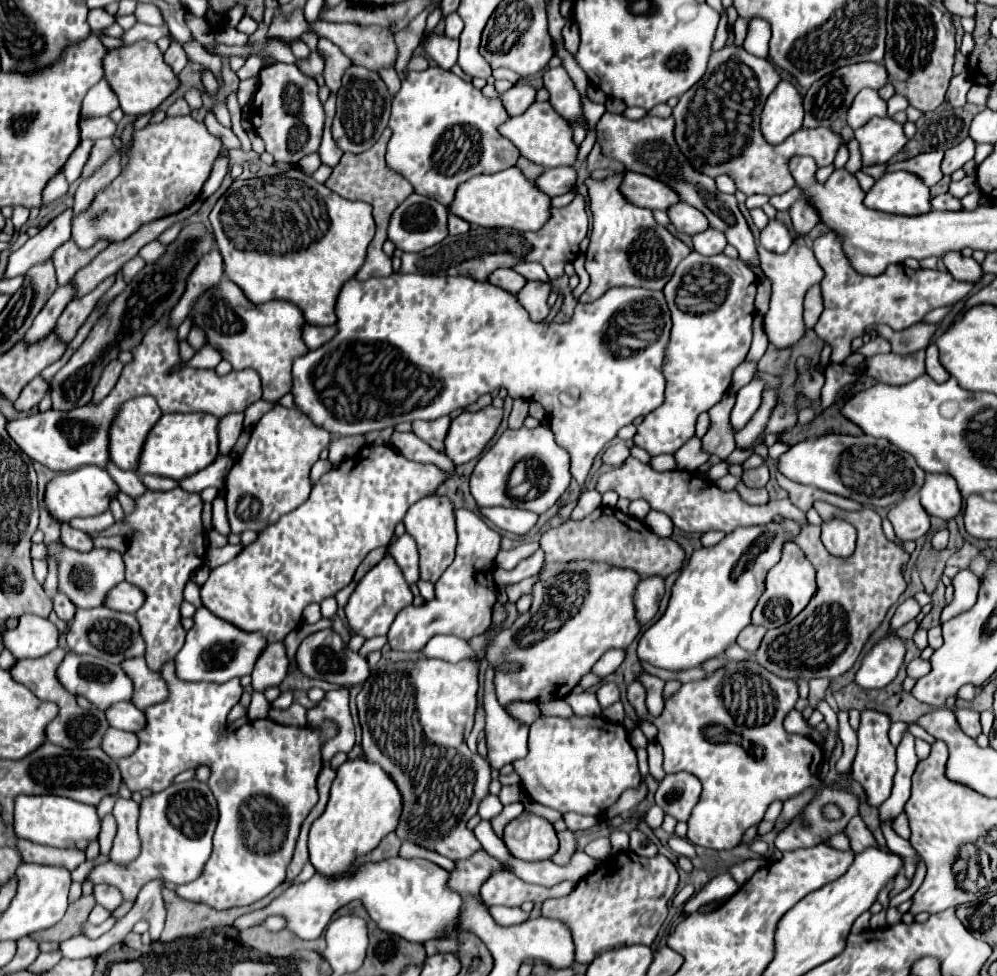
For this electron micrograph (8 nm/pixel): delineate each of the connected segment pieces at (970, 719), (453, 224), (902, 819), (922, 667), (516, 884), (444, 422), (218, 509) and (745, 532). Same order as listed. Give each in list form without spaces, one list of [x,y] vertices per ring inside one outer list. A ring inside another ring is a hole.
[[[955,710],[955,716],[957,716],[957,722],[961,726],[961,730],[971,736],[971,738],[977,738],[981,734],[981,722],[979,722],[979,712],[975,710]]]
[[[449,216],[449,234],[465,234],[469,230],[469,224],[457,216]]]
[[[899,814],[895,820],[893,820],[893,830],[895,830],[895,834],[899,834],[901,838],[905,838],[905,840],[909,840],[909,836],[911,836],[911,830],[909,830],[909,822],[907,822],[907,816],[905,814]]]
[[[915,658],[915,660],[911,660],[907,664],[907,676],[909,678],[915,678],[915,680],[919,680],[921,676],[925,676],[929,670],[931,670],[929,662],[927,660],[921,660],[921,658]]]
[[[497,872],[481,886],[481,898],[489,906],[521,906],[523,902],[543,902],[549,898],[565,896],[575,885],[575,882],[563,881],[551,888],[543,888],[527,884],[511,872]]]
[[[441,416],[439,420],[415,420],[413,422],[413,432],[427,442],[431,448],[435,450],[443,450],[443,440],[447,436],[451,418],[449,416]]]
[[[219,496],[213,500],[213,528],[221,534],[229,534],[229,520],[227,520],[227,508],[225,508],[225,498]]]
[[[771,520],[761,526],[735,528],[719,544],[695,550],[673,584],[667,612],[641,636],[639,660],[677,672],[719,656],[751,624],[751,612],[765,590],[767,572],[779,562],[783,544],[795,540],[801,528],[795,520]]]

